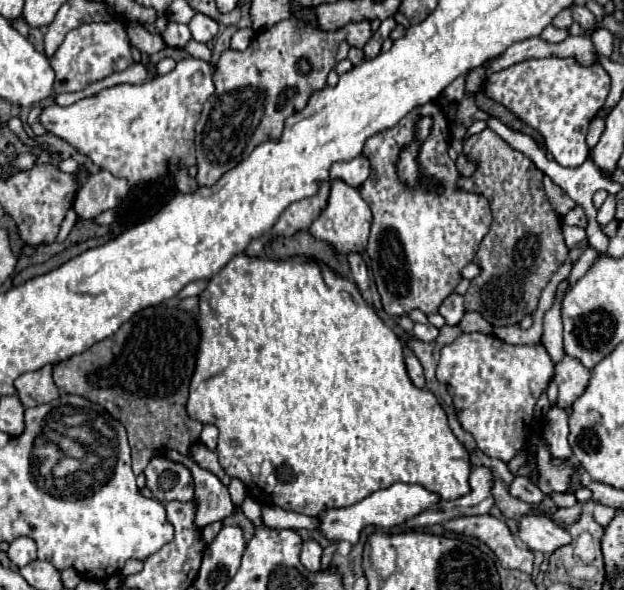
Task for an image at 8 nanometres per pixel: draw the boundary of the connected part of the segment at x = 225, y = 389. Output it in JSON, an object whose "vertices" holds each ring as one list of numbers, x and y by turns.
{"vertices":[[245,254,235,256,219,274,209,280,207,290,199,296,199,330,201,344,197,354,195,374,191,378,191,394,187,402,187,412,193,420,201,424,211,422,219,430,217,456,219,464,231,478,239,478,247,486,249,498,257,504,275,504,285,510,303,512,305,516,317,516,327,508,345,508,351,506,369,494,389,488,395,482,419,484,429,492,441,496,441,500,455,500,469,494,469,474,471,462,465,446,453,436,447,414,439,406,433,392,427,388,417,388,405,370,403,344,399,336,383,324,373,308,365,304,357,286,351,280,345,280,331,272,325,264,315,262,305,256,293,256,287,260,267,260,267,258,249,258]]}

